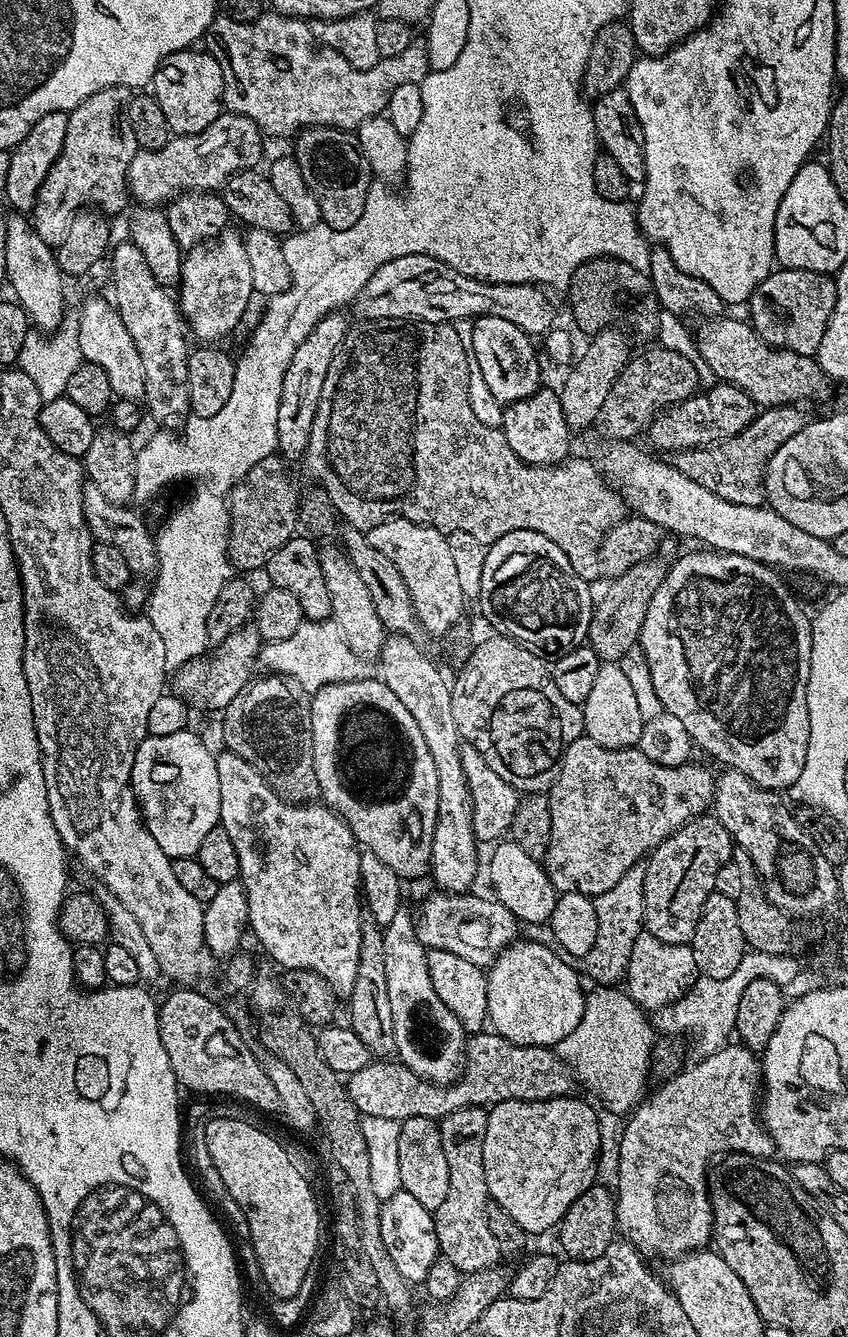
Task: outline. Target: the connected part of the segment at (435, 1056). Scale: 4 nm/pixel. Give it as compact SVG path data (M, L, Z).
M401 908L383 929L386 990L396 1054L421 1080L437 1086L455 1083L462 1075L468 1034L434 991L430 980L428 950L418 942L413 913Z

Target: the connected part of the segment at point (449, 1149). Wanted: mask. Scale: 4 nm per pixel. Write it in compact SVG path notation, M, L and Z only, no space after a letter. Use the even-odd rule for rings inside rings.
M480 1106L455 1108L439 1121L442 1150L446 1154L446 1167L450 1170L450 1187L442 1206L434 1213L436 1237L440 1256L454 1265L462 1274L496 1268L501 1259L498 1242L486 1226L484 1208L490 1203L486 1186L486 1170L482 1162L482 1142L486 1134L488 1113Z

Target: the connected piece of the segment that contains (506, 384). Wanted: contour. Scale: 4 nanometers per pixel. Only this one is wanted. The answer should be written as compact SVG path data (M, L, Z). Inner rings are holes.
M477 316L471 321L470 328L470 356L478 362L483 381L499 404L507 406L540 391L540 360L532 345L535 343L522 330L518 330L514 322L506 322L506 318Z

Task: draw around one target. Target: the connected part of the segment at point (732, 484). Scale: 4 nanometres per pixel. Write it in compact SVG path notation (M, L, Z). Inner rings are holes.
M784 404L780 408L765 407L738 435L722 440L711 447L690 448L677 451L674 456L676 469L686 478L694 478L702 486L711 488L718 498L734 502L738 506L761 506L765 503L764 472L774 450L782 442L794 438L806 423L805 409L794 404Z

